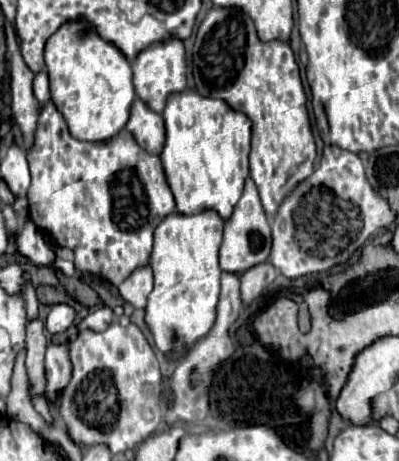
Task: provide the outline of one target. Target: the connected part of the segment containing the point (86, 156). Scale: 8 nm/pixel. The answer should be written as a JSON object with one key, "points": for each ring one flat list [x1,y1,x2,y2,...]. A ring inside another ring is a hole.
{"points":[[49,101,39,115,35,143,27,151,27,161,31,169,31,187,27,193,29,215,37,227,51,233,57,245,73,249,79,273,99,275,119,287,135,269,149,265,153,229,175,211,175,201,165,181,161,159,141,149,127,129,103,143,83,143,71,137,63,115]]}

